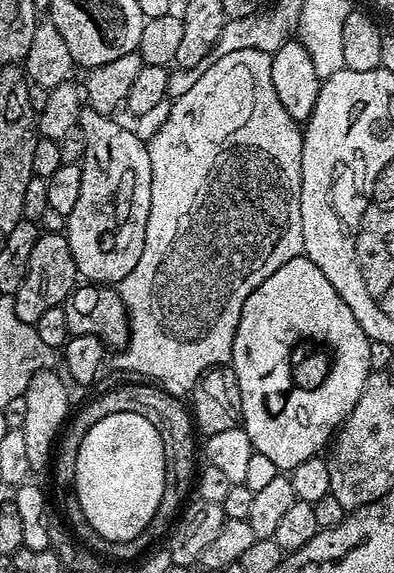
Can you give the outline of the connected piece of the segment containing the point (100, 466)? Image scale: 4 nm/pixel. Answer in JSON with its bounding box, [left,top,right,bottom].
[74,410,166,542]

